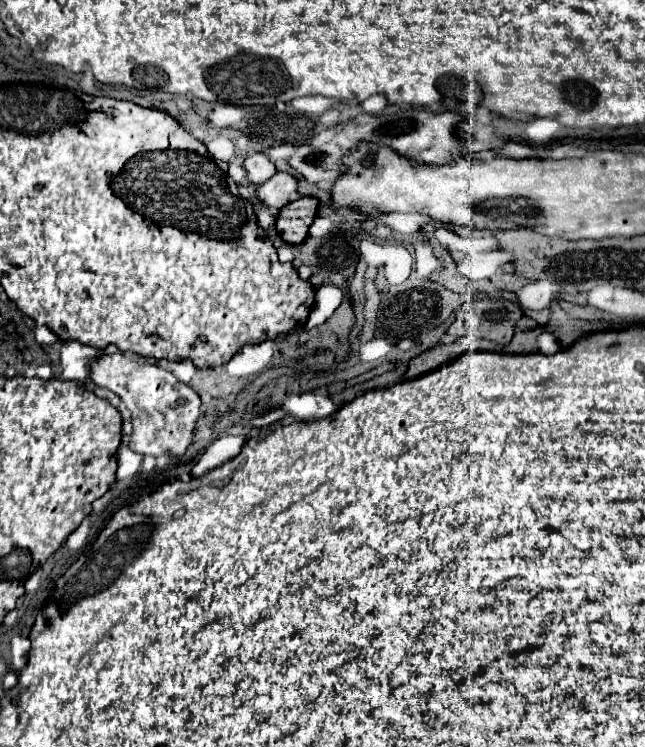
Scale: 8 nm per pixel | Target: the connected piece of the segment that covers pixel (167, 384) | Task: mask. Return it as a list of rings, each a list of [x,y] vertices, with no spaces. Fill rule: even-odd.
[[[114,353],[114,355],[102,355],[100,361],[92,365],[90,379],[96,385],[114,391],[132,411],[132,425],[134,425],[134,431],[130,435],[132,451],[152,457],[160,457],[164,453],[180,457],[188,451],[188,447],[194,441],[196,421],[202,413],[200,397],[186,383],[180,383],[176,375],[158,365],[142,365],[126,357],[124,353]]]

